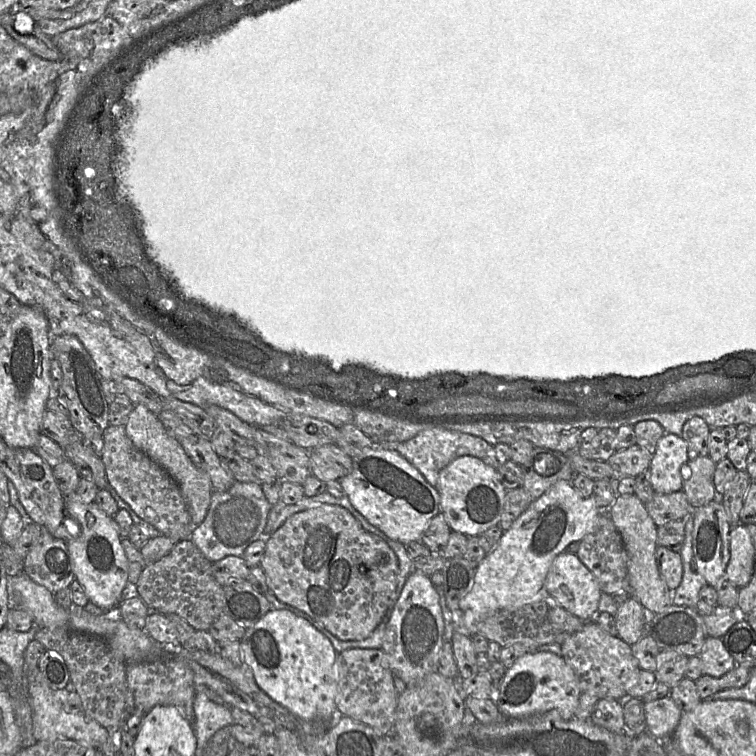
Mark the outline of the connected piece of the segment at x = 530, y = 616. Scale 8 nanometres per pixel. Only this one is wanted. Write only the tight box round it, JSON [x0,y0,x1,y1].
[454,588,584,649]

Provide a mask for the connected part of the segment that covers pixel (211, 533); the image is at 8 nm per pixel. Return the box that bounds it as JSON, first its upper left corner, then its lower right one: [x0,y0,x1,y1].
[190,481,271,563]

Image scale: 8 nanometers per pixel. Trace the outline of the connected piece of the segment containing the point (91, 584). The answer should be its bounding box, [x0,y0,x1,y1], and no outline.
[65,494,129,609]

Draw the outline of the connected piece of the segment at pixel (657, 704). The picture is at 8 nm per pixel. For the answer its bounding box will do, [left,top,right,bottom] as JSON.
[644,697,682,741]

